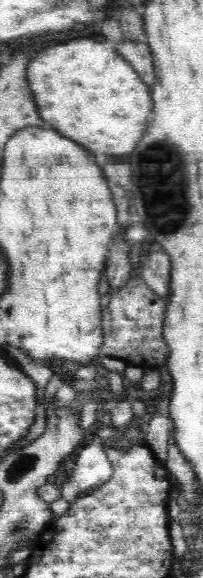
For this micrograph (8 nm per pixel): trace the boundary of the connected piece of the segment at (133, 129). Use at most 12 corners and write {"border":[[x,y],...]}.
{"border":[[112,42],[46,48],[27,81],[42,120],[130,154],[151,86]]}

